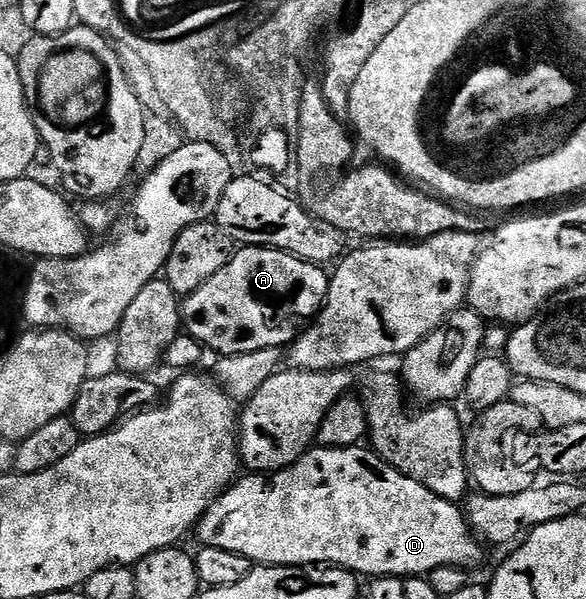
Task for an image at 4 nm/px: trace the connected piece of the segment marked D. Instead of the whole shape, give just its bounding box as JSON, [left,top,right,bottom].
[195,446,486,578]

